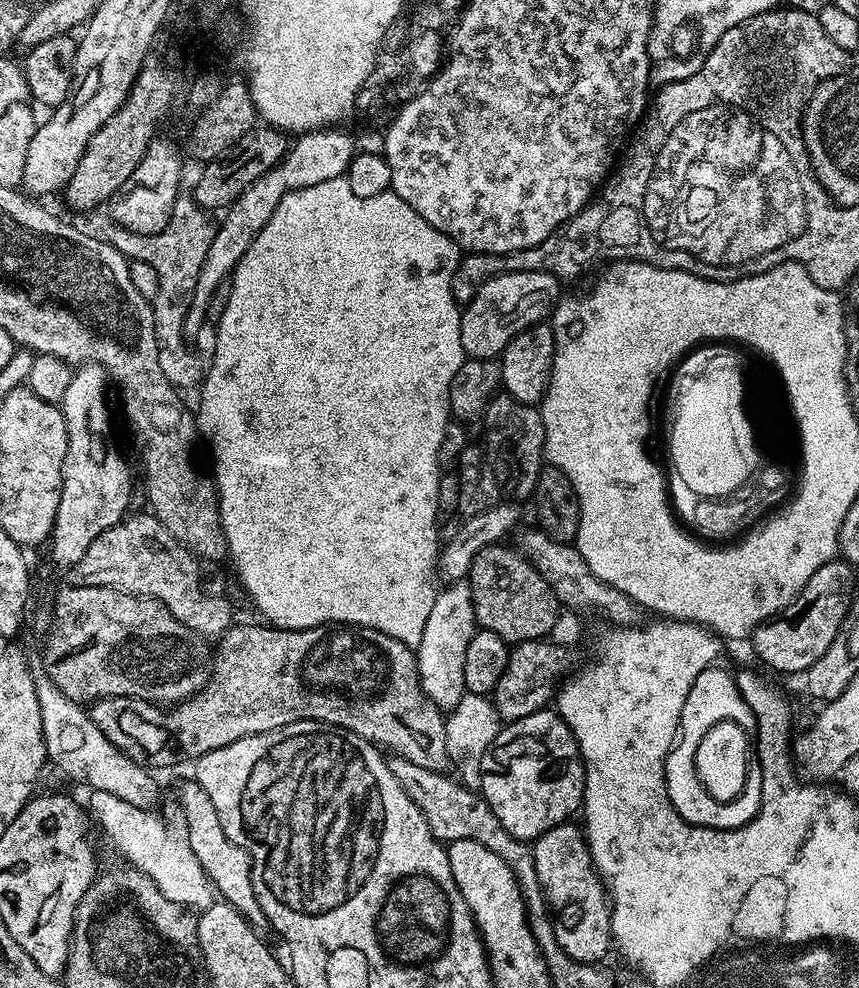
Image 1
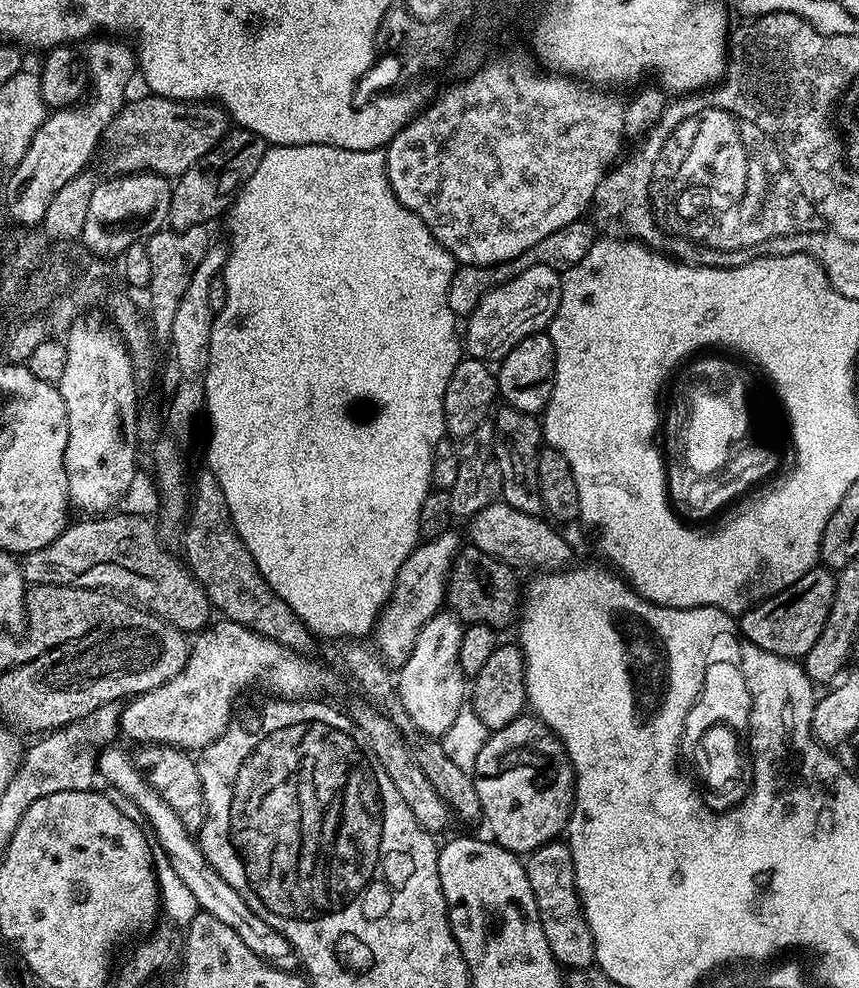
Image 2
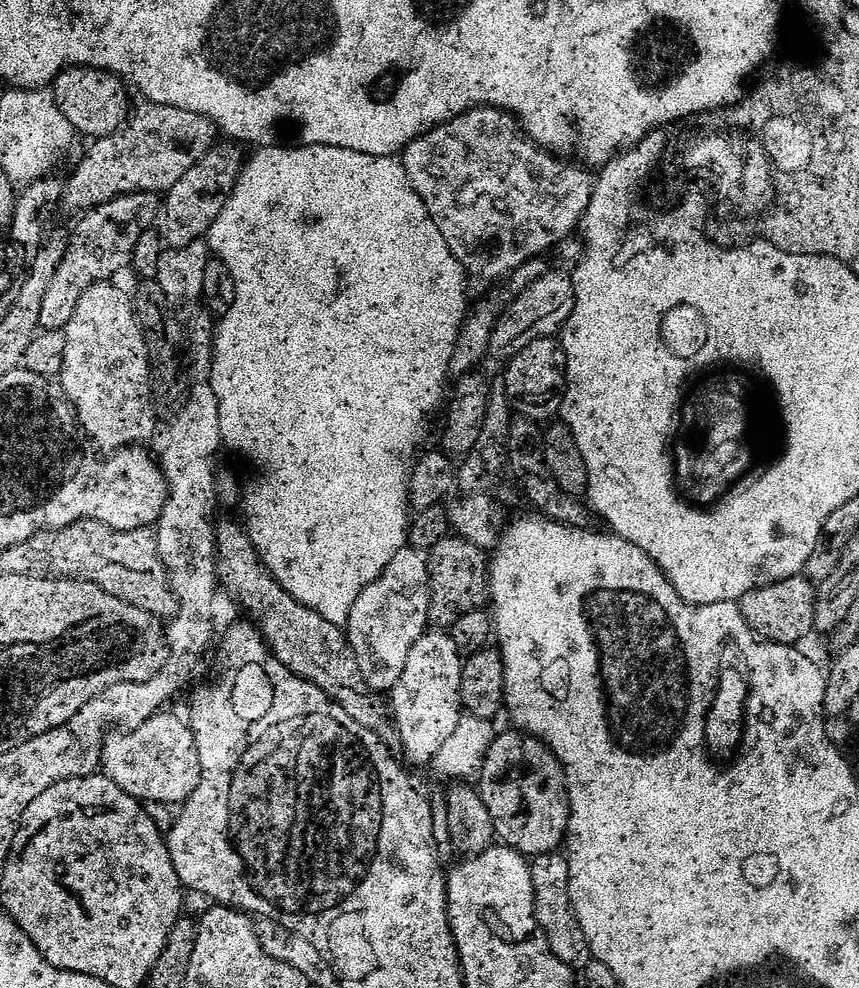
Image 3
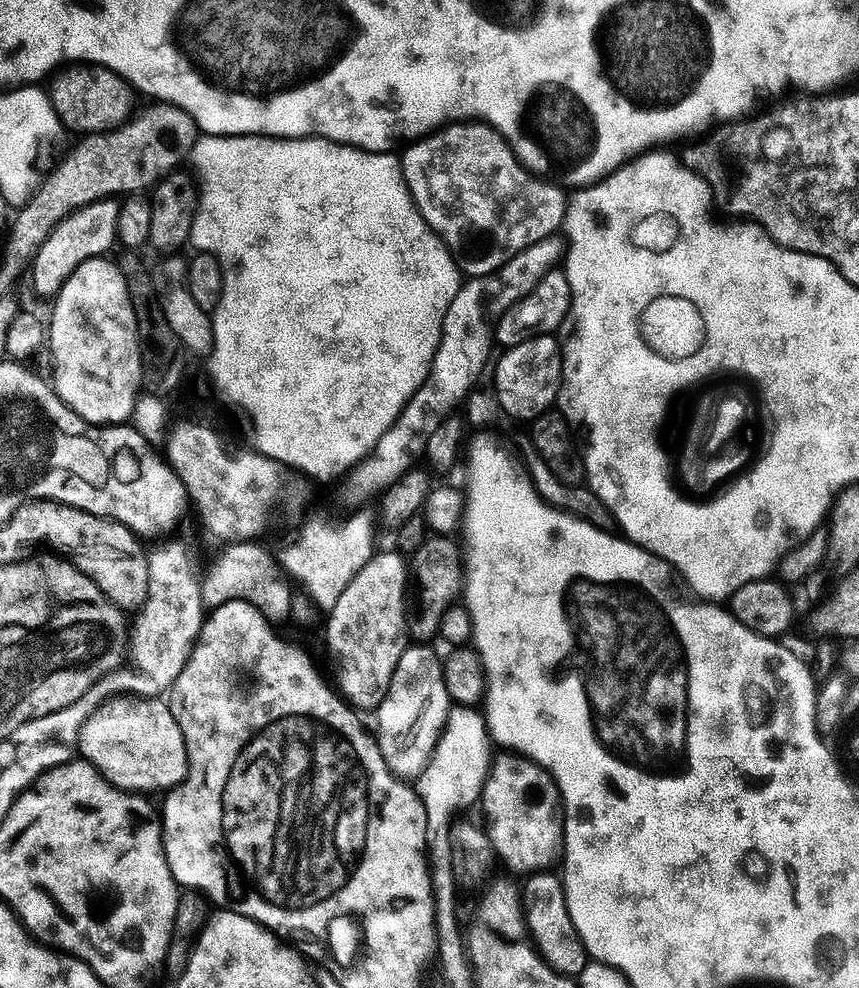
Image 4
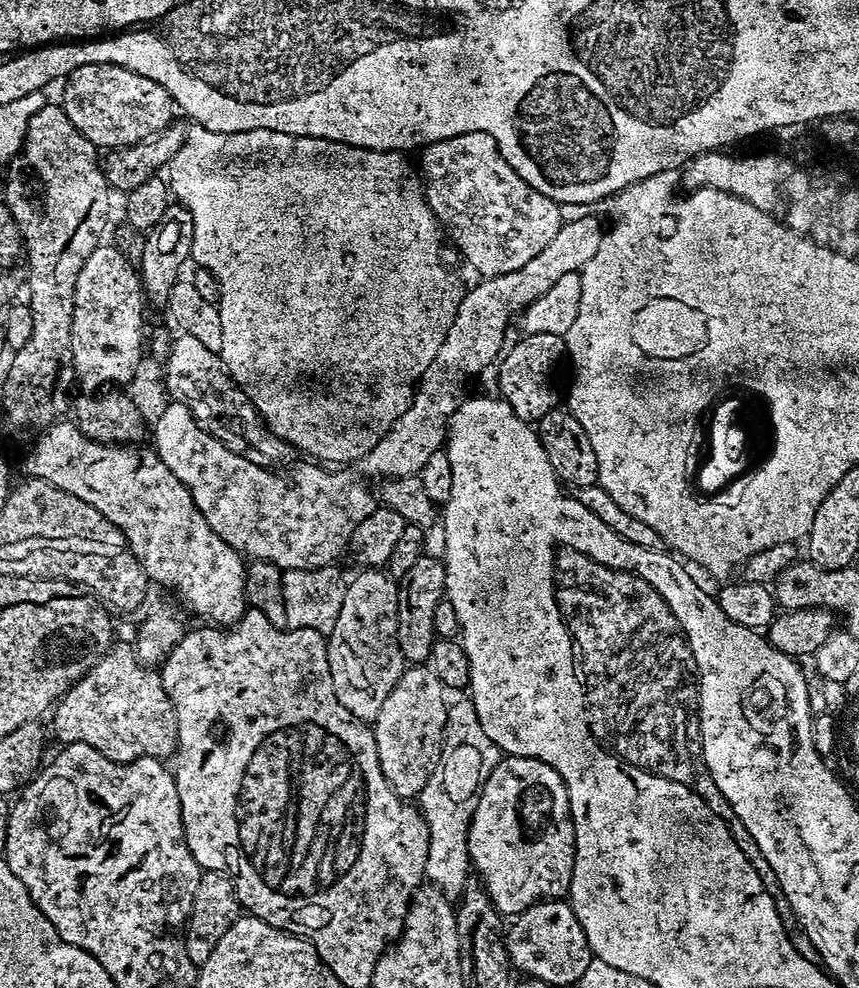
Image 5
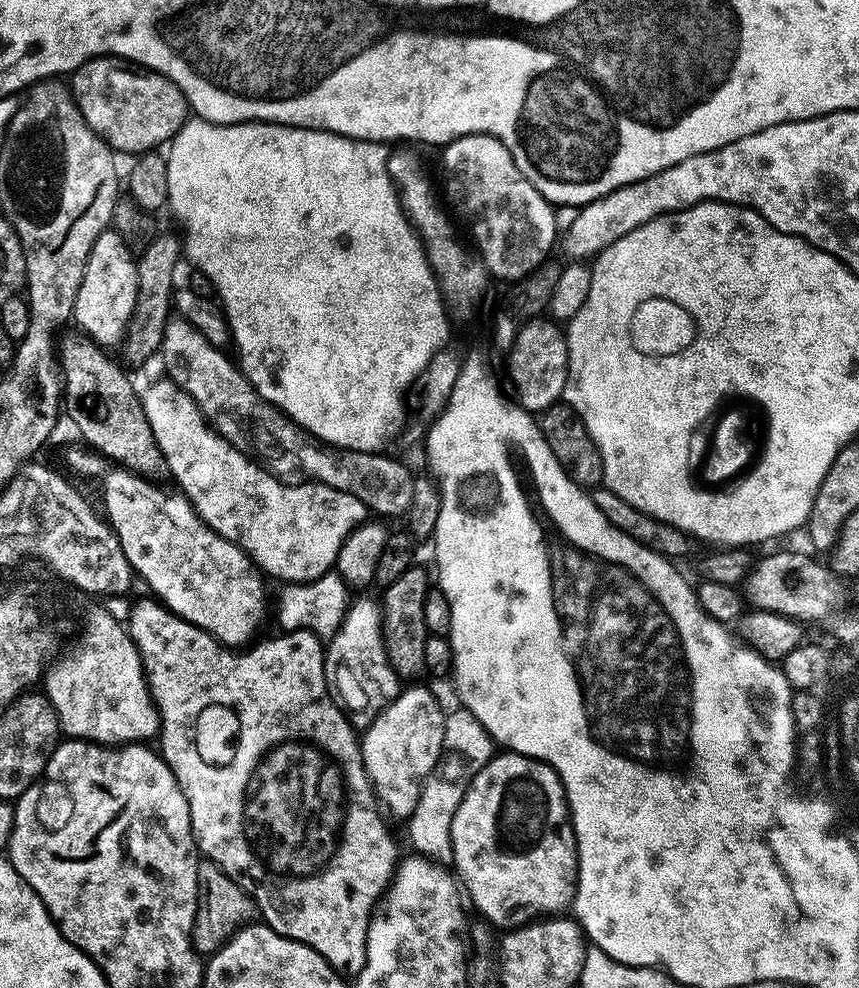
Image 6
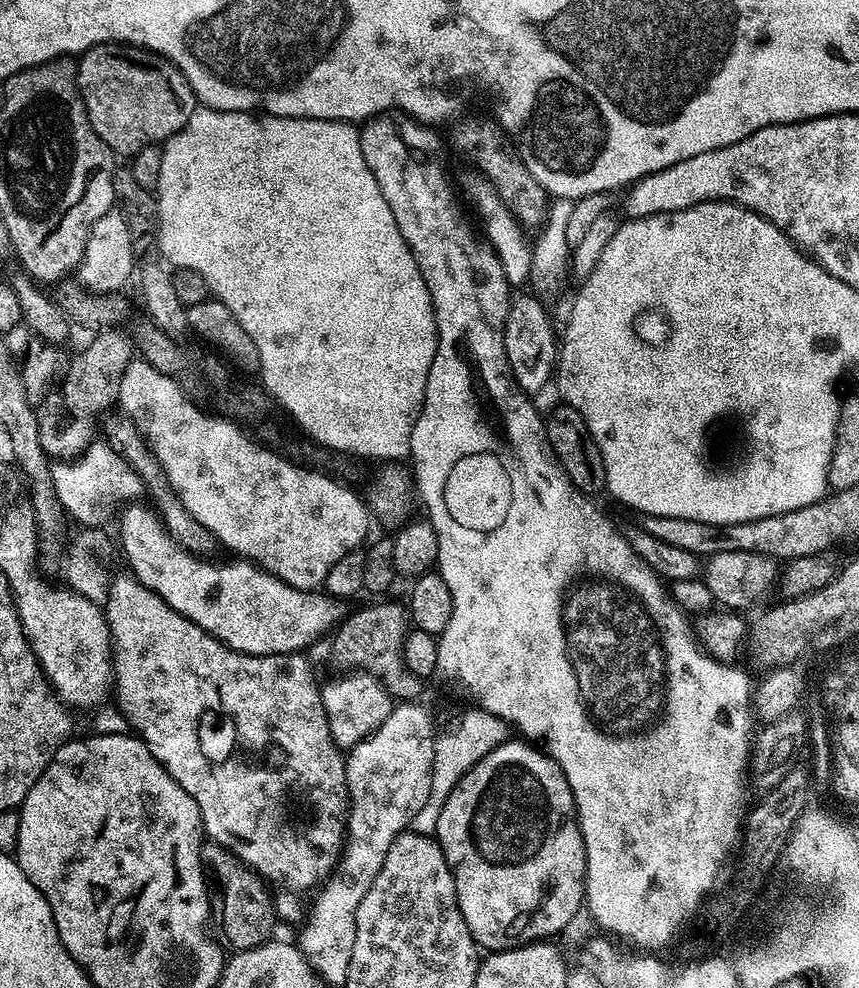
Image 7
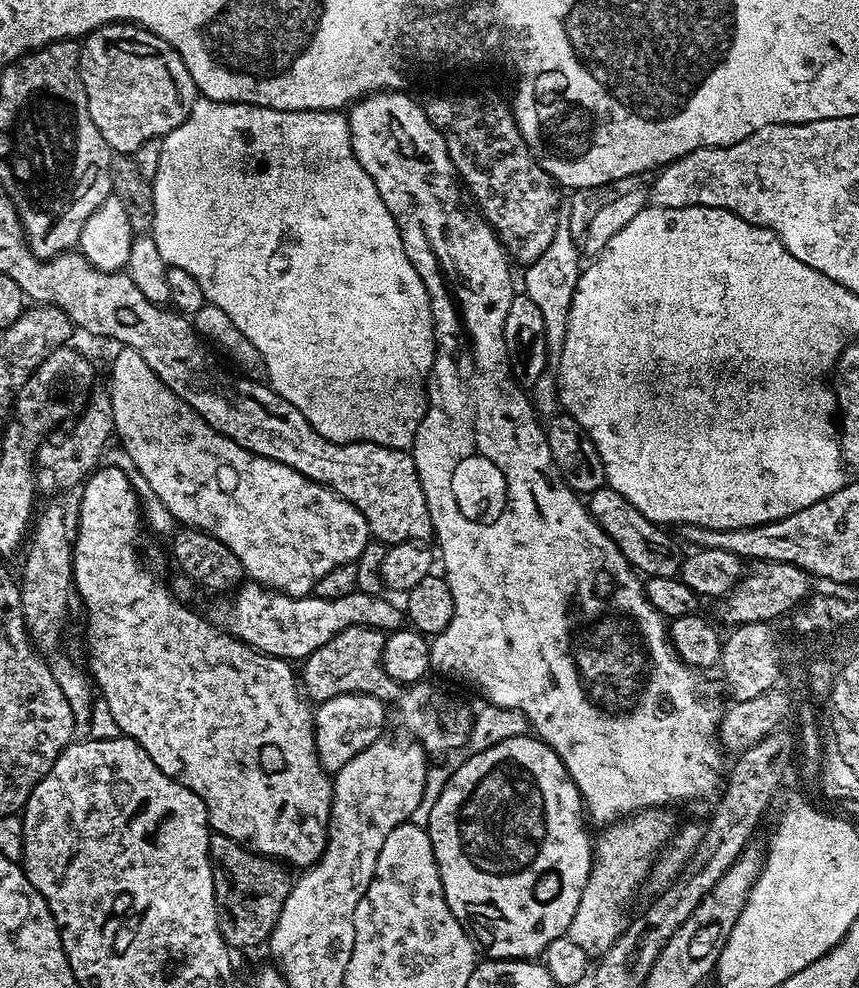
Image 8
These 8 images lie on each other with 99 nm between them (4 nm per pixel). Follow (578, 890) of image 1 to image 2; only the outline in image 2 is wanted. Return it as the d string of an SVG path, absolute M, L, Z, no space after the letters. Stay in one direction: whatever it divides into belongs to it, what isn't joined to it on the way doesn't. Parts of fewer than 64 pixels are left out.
M553 842L536 848L527 857L528 881L534 902L538 906L538 918L542 922L542 934L550 942L550 950L556 963L568 970L588 970L596 963L594 938L576 893L574 862L567 843Z

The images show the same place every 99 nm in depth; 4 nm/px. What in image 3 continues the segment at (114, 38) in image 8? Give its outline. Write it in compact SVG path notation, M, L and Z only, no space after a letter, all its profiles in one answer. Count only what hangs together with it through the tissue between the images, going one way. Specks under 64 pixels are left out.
M89 64L61 68L50 85L50 91L58 110L66 114L70 126L85 138L108 135L123 121L130 109L129 89L125 81L114 72L107 72L105 68L92 68Z

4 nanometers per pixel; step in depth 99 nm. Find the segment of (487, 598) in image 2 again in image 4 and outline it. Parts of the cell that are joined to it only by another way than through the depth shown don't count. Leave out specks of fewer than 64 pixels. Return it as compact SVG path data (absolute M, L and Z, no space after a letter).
M432 534L425 539L418 550L410 554L406 564L410 577L410 588L416 591L416 597L410 600L410 615L406 620L406 632L413 641L428 642L440 631L442 614L450 607L462 592L462 552L456 544L444 534Z

